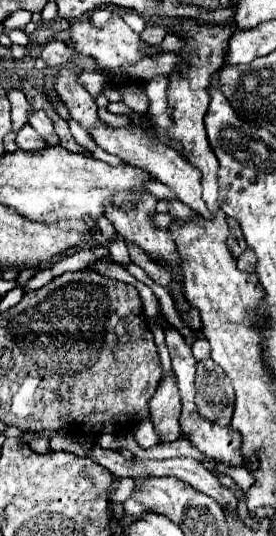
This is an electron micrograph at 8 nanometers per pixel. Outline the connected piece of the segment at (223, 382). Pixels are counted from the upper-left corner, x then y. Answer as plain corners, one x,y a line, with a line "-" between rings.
211,359
197,363
197,377
195,377
195,405
199,407
199,371
203,371
203,399
207,401
207,407
213,407
207,411
207,419
231,419
233,415
233,387
229,383
229,377
225,371
215,365

